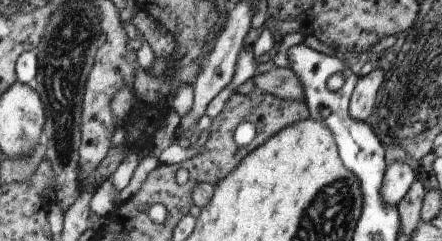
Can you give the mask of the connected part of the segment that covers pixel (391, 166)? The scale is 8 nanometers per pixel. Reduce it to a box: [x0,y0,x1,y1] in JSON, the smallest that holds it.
[380,161,415,207]

